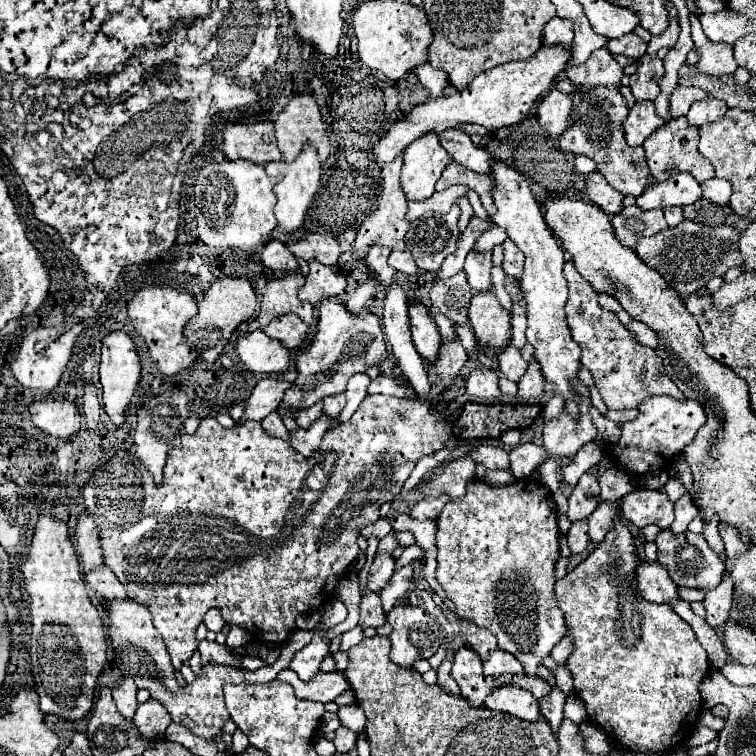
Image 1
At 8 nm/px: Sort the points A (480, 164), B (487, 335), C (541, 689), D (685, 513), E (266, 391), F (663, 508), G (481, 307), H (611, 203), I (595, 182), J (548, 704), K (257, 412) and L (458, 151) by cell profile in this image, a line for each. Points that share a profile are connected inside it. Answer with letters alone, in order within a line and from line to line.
A L
B G
C
D
E K
F
H I
J

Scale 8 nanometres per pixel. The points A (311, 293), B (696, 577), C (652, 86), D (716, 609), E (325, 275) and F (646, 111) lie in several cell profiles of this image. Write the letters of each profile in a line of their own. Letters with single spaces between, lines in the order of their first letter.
A E
B
C
D
F

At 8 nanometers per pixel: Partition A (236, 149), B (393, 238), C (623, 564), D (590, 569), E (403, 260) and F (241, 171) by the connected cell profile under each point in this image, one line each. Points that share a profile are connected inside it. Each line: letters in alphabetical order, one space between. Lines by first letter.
A
B
C D
E
F

